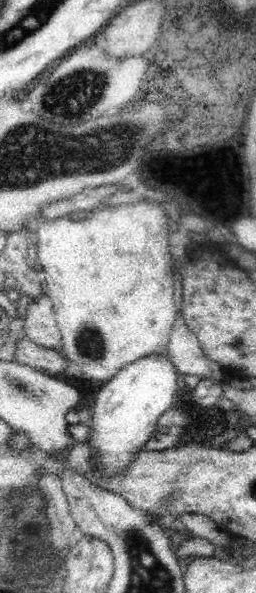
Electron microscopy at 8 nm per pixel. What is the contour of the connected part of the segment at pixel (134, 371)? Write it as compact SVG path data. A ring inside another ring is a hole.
M166 353L161 356L149 355L128 364L117 372L111 380L105 382L97 394L97 399L92 408L91 440L89 446L95 448L96 470L102 476L117 474L119 470L125 470L130 461L142 451L144 443L156 433L157 418L173 406L177 384L180 383L180 376L174 368L174 364L167 358Z

